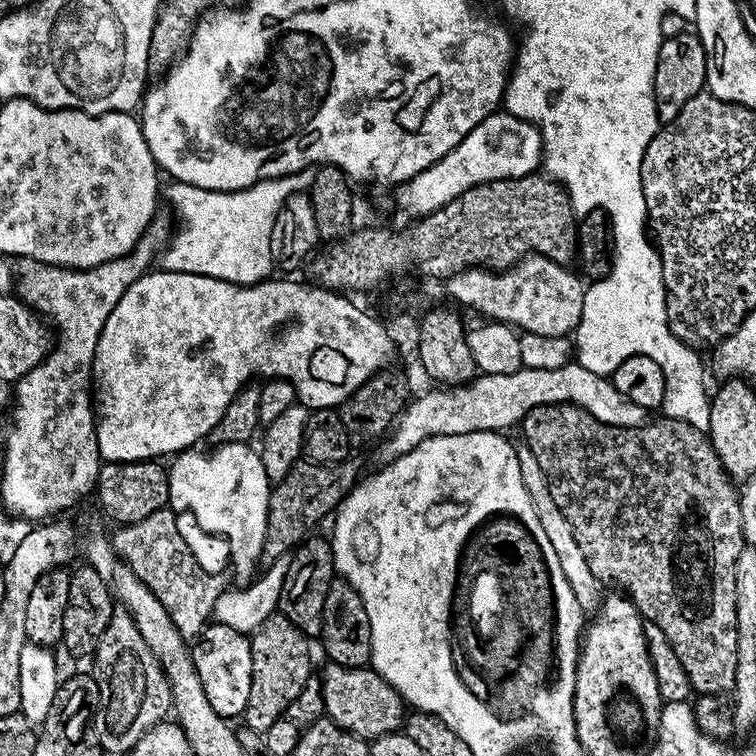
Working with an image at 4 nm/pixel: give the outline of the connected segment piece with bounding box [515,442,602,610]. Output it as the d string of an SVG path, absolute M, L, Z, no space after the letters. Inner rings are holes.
M520 442L515 445L518 458L518 470L522 470L522 486L526 486L526 494L530 494L530 502L534 502L534 514L538 514L538 523L550 541L550 547L562 566L562 574L566 574L566 582L570 582L570 590L574 590L574 598L578 598L581 609L595 609L602 599L602 585L598 578L590 571L590 566L578 546L578 538L574 538L574 530L570 530L570 522L566 522L562 510L550 498L550 486L546 482L546 474L542 474L542 466L538 458L534 458L534 450Z

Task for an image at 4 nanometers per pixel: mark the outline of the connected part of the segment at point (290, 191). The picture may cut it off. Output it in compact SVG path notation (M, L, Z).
M303 168L289 176L279 176L258 182L241 192L211 192L198 186L190 186L179 182L173 183L168 192L168 200L180 219L180 229L175 229L170 243L163 249L162 264L165 272L185 272L186 274L202 274L210 278L218 278L235 284L259 284L261 280L273 275L274 253L272 251L272 231L278 218L280 208L286 198L307 193L311 189L316 168Z

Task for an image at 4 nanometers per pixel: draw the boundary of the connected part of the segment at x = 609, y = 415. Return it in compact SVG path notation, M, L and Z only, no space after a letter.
M575 362L560 364L557 368L525 366L513 374L481 373L468 384L433 389L418 398L413 397L397 417L391 434L381 443L381 461L396 460L430 437L507 431L506 428L519 425L524 416L530 414L530 410L547 404L573 404L586 410L586 414L598 418L598 422L619 428L637 428L650 416L649 409L630 402L630 398L614 390L609 377L594 374L594 370L586 370L586 366Z

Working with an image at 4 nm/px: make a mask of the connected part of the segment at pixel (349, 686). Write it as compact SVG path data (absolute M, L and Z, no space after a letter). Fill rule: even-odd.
M331 662L325 665L322 687L327 719L369 742L378 736L395 733L403 725L406 719L404 699L390 682L386 682L386 678L382 678L368 666L347 668Z

